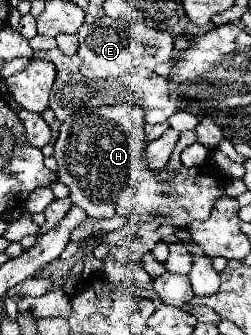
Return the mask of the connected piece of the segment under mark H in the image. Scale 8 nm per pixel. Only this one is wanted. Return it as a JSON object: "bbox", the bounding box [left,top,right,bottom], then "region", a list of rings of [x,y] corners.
{"bbox":[54,105,226,297],"region":[[[112,105],[112,107],[82,107],[88,109],[90,115],[82,115],[80,109],[70,117],[70,129],[64,139],[64,123],[60,127],[56,145],[54,145],[54,159],[58,161],[58,179],[70,189],[70,201],[76,207],[82,207],[86,215],[96,219],[110,219],[110,217],[126,217],[126,215],[162,215],[166,217],[166,225],[174,225],[176,233],[174,237],[184,243],[188,253],[194,257],[192,269],[188,273],[194,295],[204,297],[212,295],[220,287],[220,277],[212,267],[210,257],[196,245],[186,239],[186,227],[190,227],[192,221],[202,221],[210,217],[210,209],[218,197],[224,195],[226,175],[220,175],[214,167],[180,167],[176,175],[170,181],[160,179],[160,171],[146,169],[144,163],[140,163],[142,151],[146,149],[146,133],[144,133],[144,111],[142,107],[134,105]]]}

